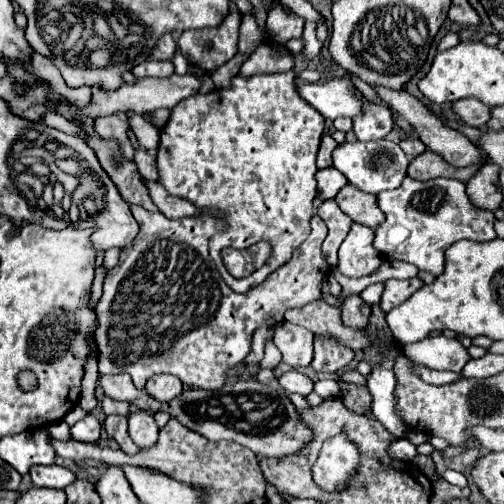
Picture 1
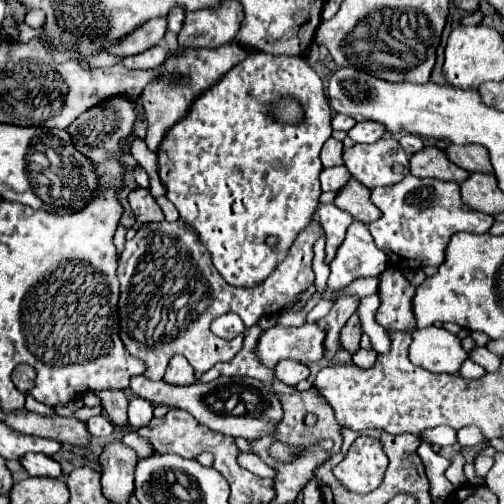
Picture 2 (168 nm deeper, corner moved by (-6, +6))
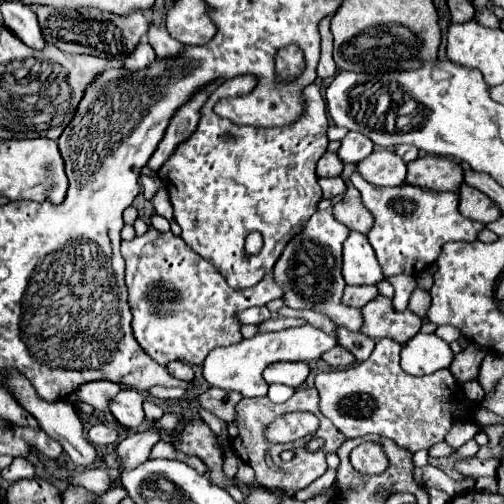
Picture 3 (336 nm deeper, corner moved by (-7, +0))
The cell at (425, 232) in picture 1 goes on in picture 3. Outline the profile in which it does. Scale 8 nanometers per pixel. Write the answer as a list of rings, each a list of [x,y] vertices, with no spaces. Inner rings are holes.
[[[353,174],[351,182],[361,192],[367,210],[375,216],[375,224],[369,230],[367,238],[377,254],[385,276],[419,274],[439,258],[445,242],[477,240],[477,234],[485,228],[483,222],[467,220],[465,216],[461,216],[457,208],[459,198],[453,192],[423,190],[411,184],[403,184],[397,188],[379,188],[365,182],[359,174]]]

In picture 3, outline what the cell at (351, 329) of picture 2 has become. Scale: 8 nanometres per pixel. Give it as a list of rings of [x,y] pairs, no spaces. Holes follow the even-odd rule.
[[[335,346],[335,348],[331,348],[325,356],[323,356],[323,360],[329,364],[329,366],[335,366],[335,368],[343,368],[343,366],[351,366],[351,364],[355,364],[355,356],[347,350],[347,348],[343,348],[343,346]]]

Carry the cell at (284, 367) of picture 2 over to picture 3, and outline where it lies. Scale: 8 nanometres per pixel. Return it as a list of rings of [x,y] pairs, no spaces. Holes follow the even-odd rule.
[[[275,362],[265,368],[263,378],[267,384],[285,384],[291,388],[299,388],[309,374],[309,366],[305,362]]]

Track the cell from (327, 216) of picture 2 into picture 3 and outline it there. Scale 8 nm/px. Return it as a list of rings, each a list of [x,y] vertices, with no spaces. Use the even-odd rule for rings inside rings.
[[[317,210],[301,234],[297,234],[287,248],[283,250],[283,256],[275,264],[275,280],[285,290],[283,300],[291,308],[313,308],[317,312],[327,314],[337,326],[347,326],[351,332],[359,332],[363,326],[361,310],[357,308],[345,308],[341,304],[341,294],[345,288],[343,276],[341,276],[341,246],[345,238],[349,236],[349,228],[343,226],[331,212]]]

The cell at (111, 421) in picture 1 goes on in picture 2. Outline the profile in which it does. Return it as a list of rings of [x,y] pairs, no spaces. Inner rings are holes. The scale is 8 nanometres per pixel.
[[[94,390],[94,394],[100,398],[102,408],[108,412],[110,420],[116,426],[126,426],[128,424],[128,418],[126,418],[128,398],[122,390]]]

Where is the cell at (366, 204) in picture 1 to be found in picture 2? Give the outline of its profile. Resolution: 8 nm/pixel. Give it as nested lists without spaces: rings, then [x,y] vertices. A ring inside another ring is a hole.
[[[350,178],[346,186],[334,198],[334,204],[340,210],[346,210],[354,220],[370,224],[380,218],[380,210],[370,202],[370,190],[362,186],[356,178]]]

